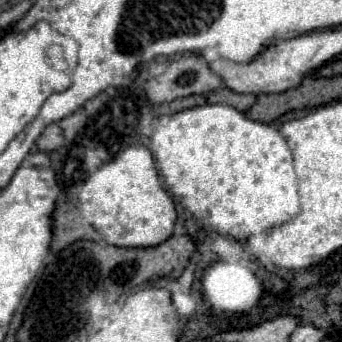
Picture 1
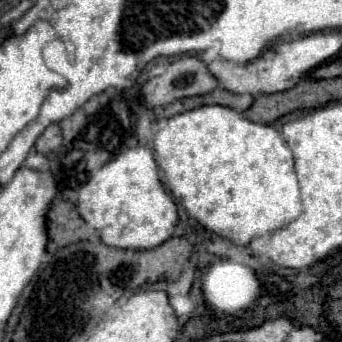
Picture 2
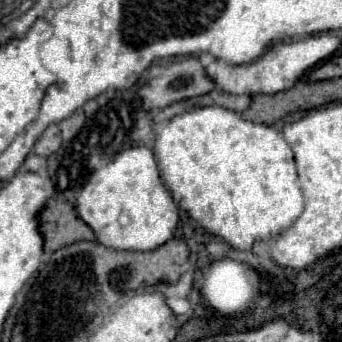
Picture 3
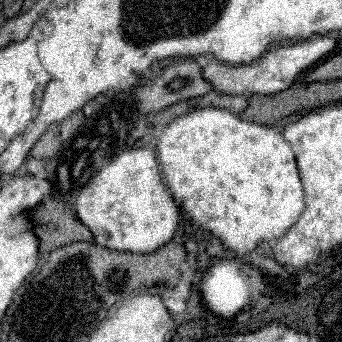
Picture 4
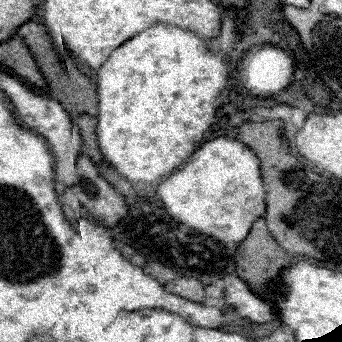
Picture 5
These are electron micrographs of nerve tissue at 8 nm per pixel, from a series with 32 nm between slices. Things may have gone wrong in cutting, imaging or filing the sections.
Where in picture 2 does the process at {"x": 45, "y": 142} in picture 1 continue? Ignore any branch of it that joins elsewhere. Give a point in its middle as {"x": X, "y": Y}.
{"x": 52, "y": 141}

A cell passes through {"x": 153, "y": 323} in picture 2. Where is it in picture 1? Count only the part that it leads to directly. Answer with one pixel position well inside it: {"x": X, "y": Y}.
{"x": 147, "y": 328}

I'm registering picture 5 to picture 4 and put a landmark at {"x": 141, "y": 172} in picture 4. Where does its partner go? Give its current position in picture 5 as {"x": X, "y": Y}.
{"x": 181, "y": 190}

